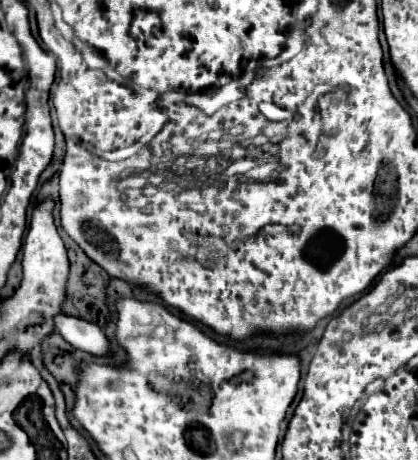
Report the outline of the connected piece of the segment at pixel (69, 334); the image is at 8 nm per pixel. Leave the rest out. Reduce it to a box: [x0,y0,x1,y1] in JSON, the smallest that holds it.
[55,314,111,356]

